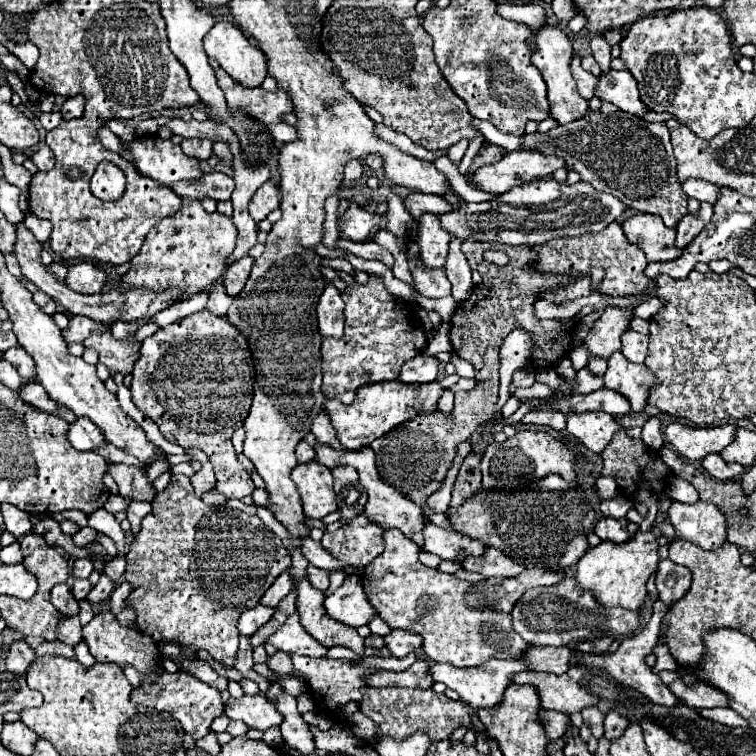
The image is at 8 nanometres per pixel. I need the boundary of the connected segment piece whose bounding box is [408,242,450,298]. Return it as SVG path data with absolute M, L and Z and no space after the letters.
M410 242L408 260L410 260L410 270L412 270L412 276L414 276L416 290L426 298L444 298L444 296L448 296L450 294L450 282L444 274L444 268L420 270L412 260L414 256L418 256L418 246L414 242Z

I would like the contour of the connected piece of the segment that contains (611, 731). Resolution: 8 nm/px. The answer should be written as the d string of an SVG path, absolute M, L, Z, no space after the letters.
M610 712L610 714L606 714L606 718L604 718L604 730L606 730L604 738L608 738L608 740L616 740L616 738L626 730L628 724L630 724L630 722L628 722L624 716L620 716L618 712Z

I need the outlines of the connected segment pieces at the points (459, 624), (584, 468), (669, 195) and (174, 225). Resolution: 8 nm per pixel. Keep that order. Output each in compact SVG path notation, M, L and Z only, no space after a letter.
M256 506L257 516L280 538L282 544L286 544L286 550L300 550L302 556L316 568L322 570L338 570L342 568L346 574L358 574L362 578L366 596L370 604L376 608L378 616L390 626L390 628L402 628L410 630L418 636L422 636L422 650L424 654L434 662L450 662L454 666L480 666L488 662L490 658L504 658L504 660L516 660L522 656L522 652L530 646L526 644L518 632L512 630L510 614L504 612L492 612L492 610L472 610L464 604L464 592L472 586L472 582L464 582L454 578L452 574L444 574L440 570L428 568L418 560L418 544L414 540L406 538L398 528L390 528L384 532L384 552L372 560L366 568L356 570L352 566L346 566L334 558L320 546L320 542L314 542L312 538L298 538L290 536L288 530L274 518L274 514L268 512L268 508Z
M548 430L554 438L562 440L576 456L576 472L578 482L568 484L558 474L550 474L522 490L506 492L506 490L484 490L480 488L472 498L468 498L462 506L454 508L448 518L458 532L466 532L466 536L474 540L482 540L486 546L496 546L512 560L518 560L524 568L550 568L568 572L578 560L586 554L588 542L586 534L594 524L596 510L592 504L592 496L588 488L600 476L602 458L600 454L588 452L574 436L566 430Z
M618 110L614 114L588 112L584 118L574 120L566 126L556 126L548 132L524 134L524 142L520 148L522 150L538 150L548 156L556 154L556 156L564 158L566 170L578 172L584 182L590 182L600 192L614 194L628 208L660 216L668 228L674 228L678 224L678 220L682 220L682 216L688 214L688 210L686 210L688 196L682 192L682 184L678 182L678 176L676 176L676 160L672 154L670 134L668 134L666 124L652 124L652 122L646 122L644 118L630 116L622 110Z
M184 196L180 210L148 232L140 252L130 260L130 270L122 274L118 288L150 288L152 292L178 288L180 298L174 304L180 304L220 280L226 270L224 260L234 250L234 244L236 228L228 216L220 212L210 214L198 200Z

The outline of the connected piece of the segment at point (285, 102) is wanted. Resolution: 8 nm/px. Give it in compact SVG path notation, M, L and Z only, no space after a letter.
M222 68L216 70L216 78L232 110L242 108L264 124L278 124L284 120L284 114L294 112L294 104L290 104L290 98L280 88L276 88L274 92L266 92L262 86L242 88L242 84L230 80L230 76L222 72Z

